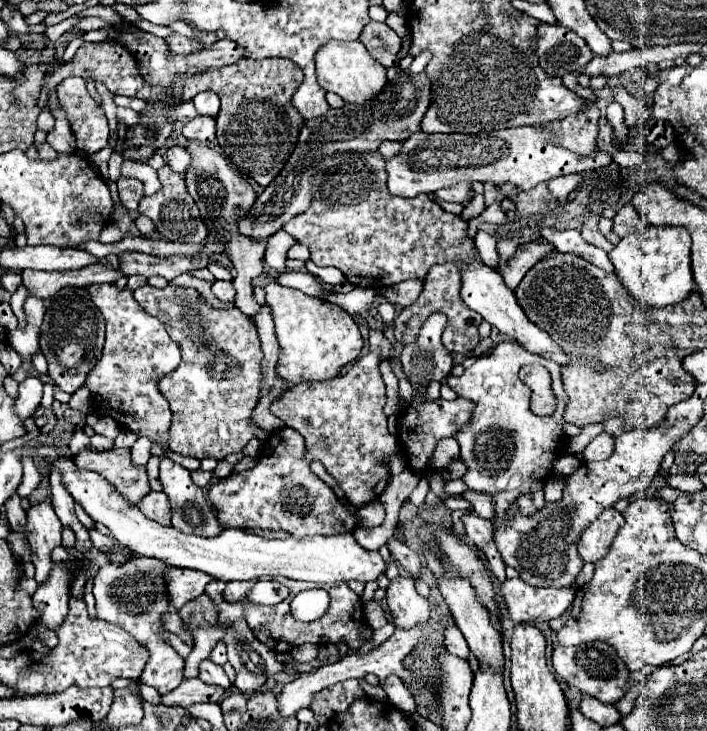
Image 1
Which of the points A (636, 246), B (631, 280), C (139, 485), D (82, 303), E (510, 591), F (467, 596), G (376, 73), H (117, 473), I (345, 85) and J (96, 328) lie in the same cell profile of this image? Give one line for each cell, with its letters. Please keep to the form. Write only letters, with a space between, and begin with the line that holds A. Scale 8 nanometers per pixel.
A B
C H
D J
E
F
G I

